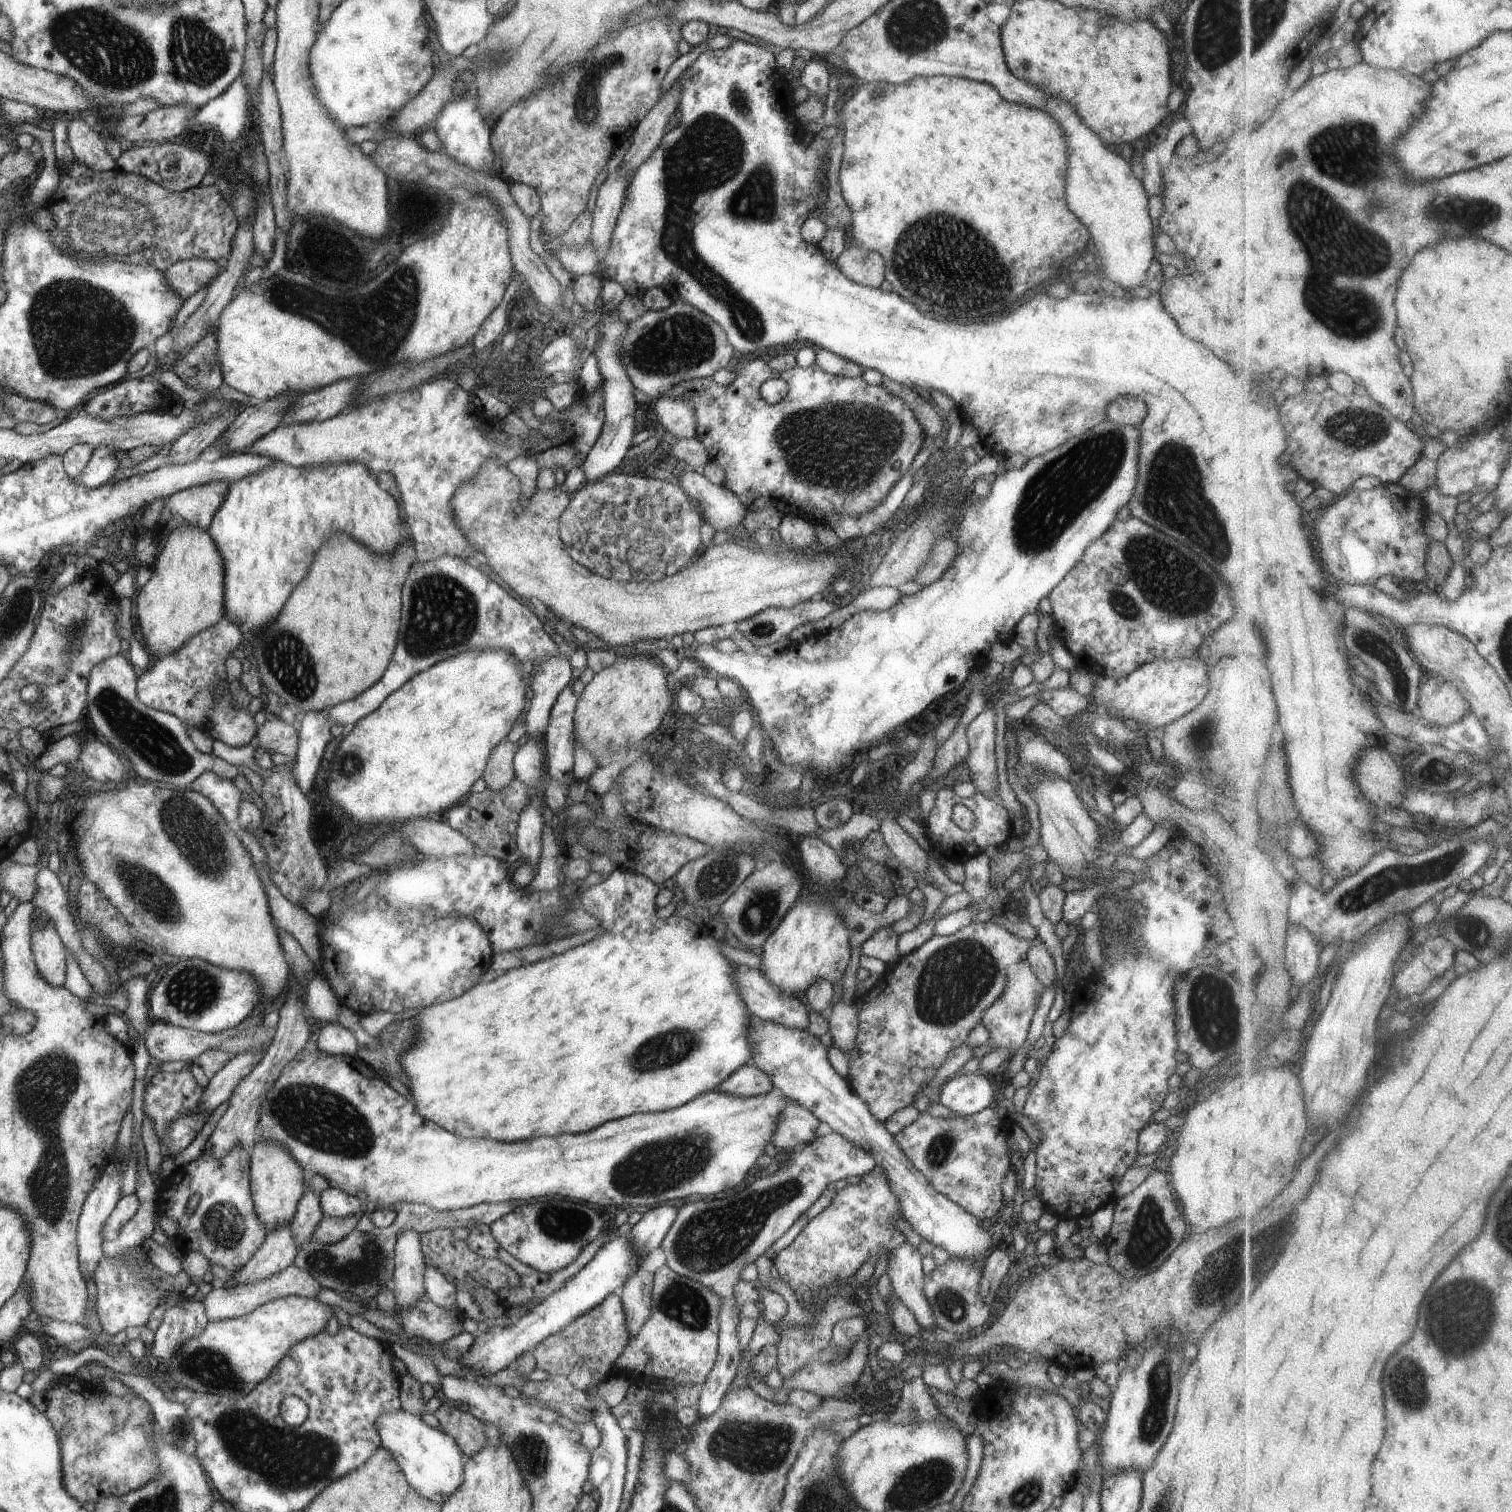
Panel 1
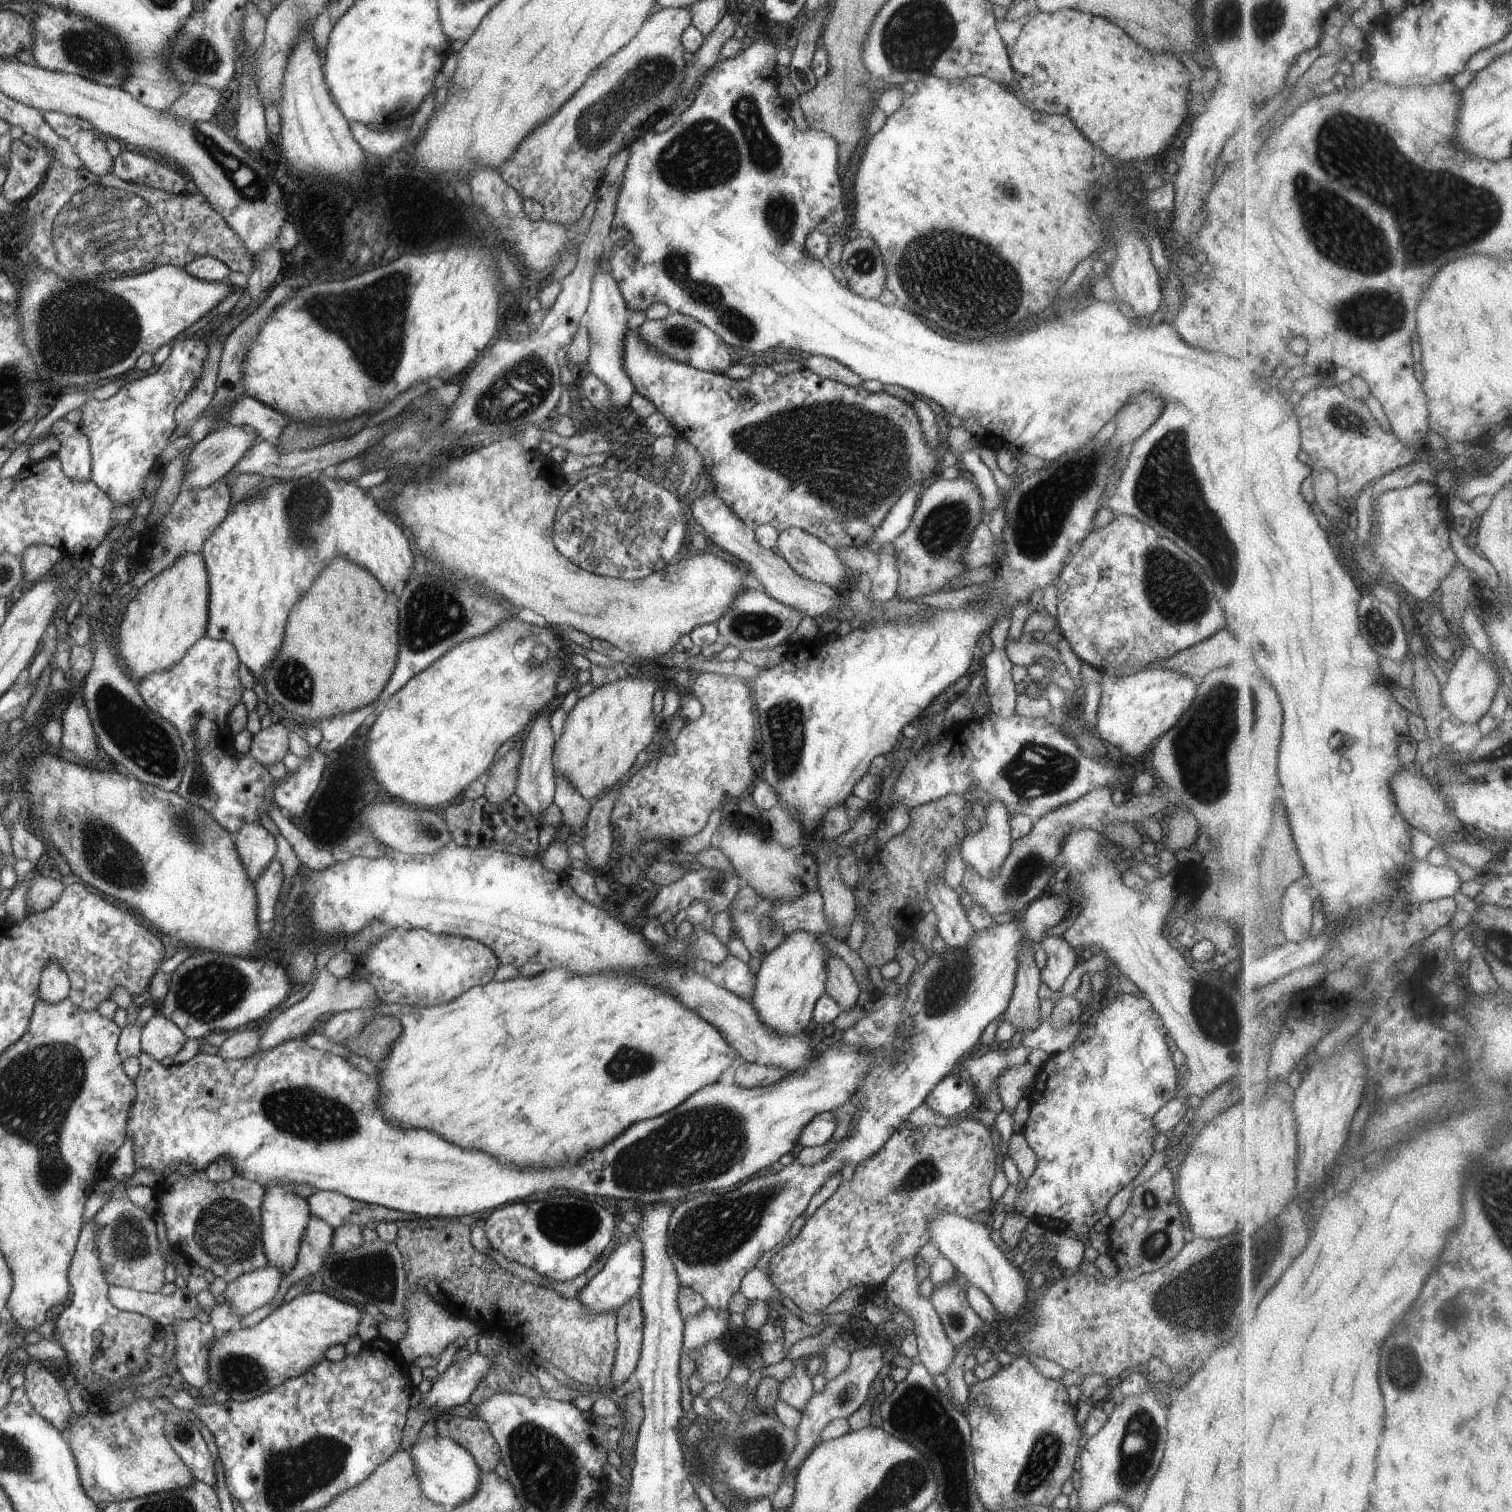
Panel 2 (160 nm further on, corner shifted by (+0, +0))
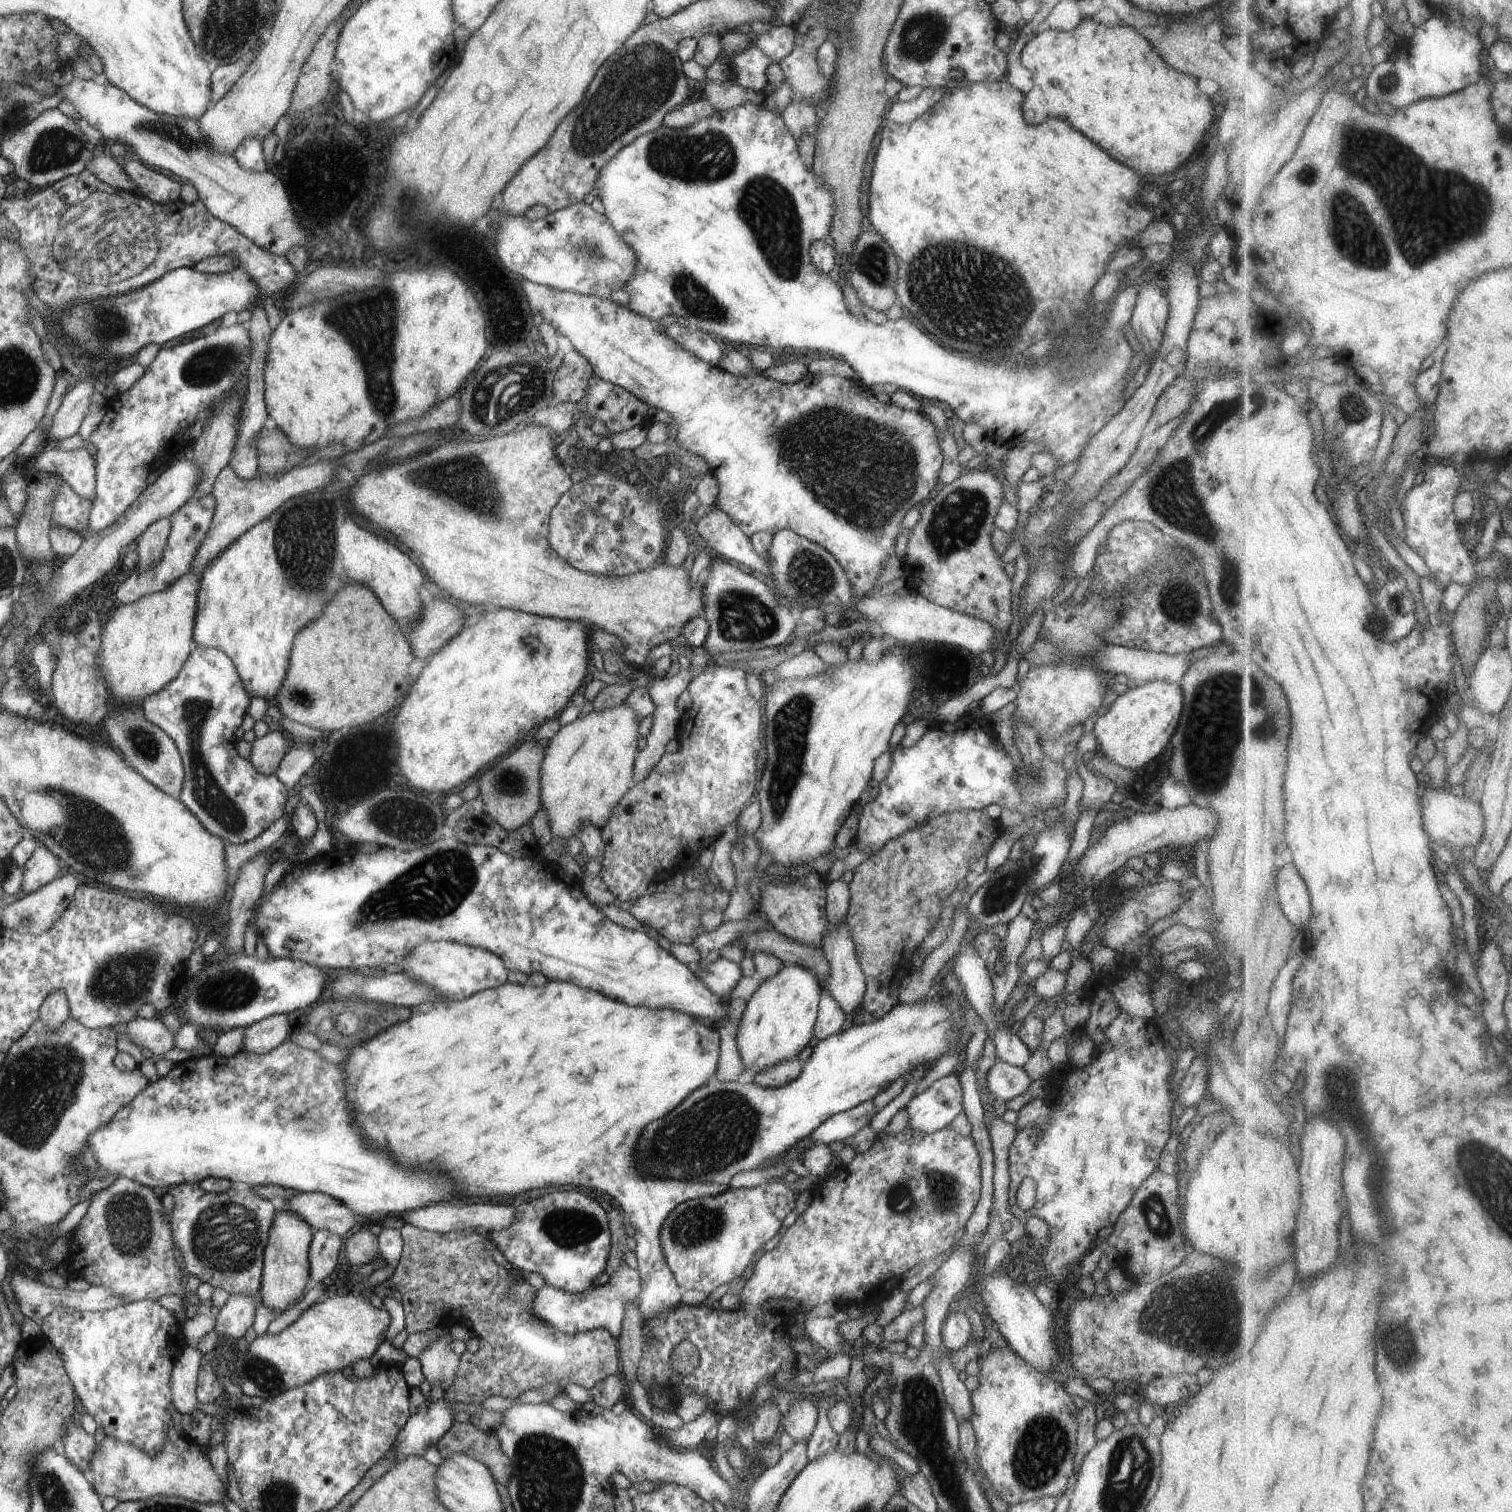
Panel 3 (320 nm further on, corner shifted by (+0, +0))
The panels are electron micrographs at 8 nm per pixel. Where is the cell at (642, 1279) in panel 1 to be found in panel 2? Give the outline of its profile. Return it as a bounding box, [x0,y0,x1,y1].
[610,1298,644,1390]

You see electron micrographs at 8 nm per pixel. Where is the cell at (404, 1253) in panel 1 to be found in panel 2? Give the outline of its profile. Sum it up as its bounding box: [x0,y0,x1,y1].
[397,1287,479,1364]

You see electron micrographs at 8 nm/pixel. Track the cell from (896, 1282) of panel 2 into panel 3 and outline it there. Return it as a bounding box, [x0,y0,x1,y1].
[937,1352,973,1424]

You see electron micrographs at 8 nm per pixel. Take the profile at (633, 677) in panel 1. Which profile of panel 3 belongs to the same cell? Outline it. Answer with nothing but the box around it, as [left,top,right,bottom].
[540,704,640,839]

